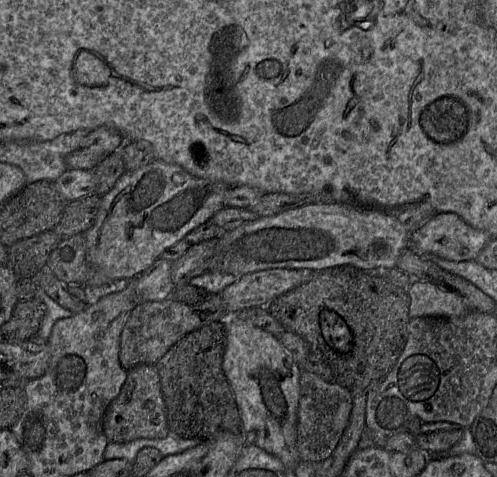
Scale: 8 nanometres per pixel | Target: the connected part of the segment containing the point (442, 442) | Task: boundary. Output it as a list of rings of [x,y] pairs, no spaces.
[[[448,422],[422,423],[420,425],[420,429],[424,425],[436,426],[436,431],[427,432],[427,433],[419,433],[416,436],[414,436],[418,449],[426,453],[439,453],[439,452],[450,449],[461,439],[463,435],[463,430],[464,430],[464,428],[461,427],[460,425],[452,424]]]

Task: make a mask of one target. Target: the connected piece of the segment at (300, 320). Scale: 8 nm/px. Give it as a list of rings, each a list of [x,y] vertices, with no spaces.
[[[338,266],[316,272],[308,282],[277,297],[271,301],[266,308],[284,327],[286,332],[292,332],[299,335],[308,344],[310,352],[319,356],[328,365],[333,374],[334,382],[351,393],[366,393],[372,386],[380,382],[390,372],[405,346],[406,327],[410,321],[409,296],[407,294],[407,289],[396,287],[380,276],[370,275],[369,273],[353,266]]]

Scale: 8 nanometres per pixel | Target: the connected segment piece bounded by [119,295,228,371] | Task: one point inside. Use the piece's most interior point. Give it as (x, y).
(152, 328)

